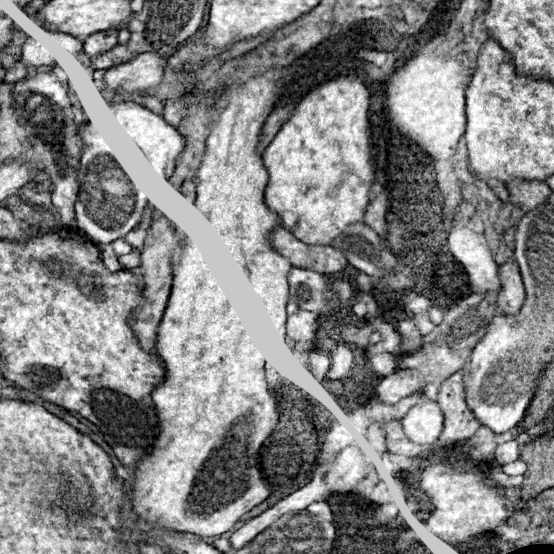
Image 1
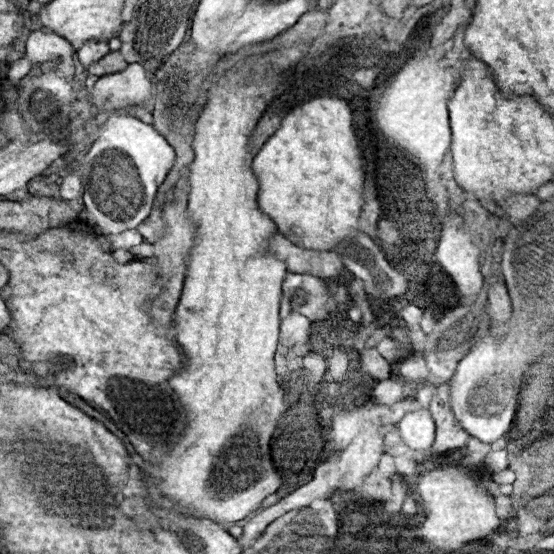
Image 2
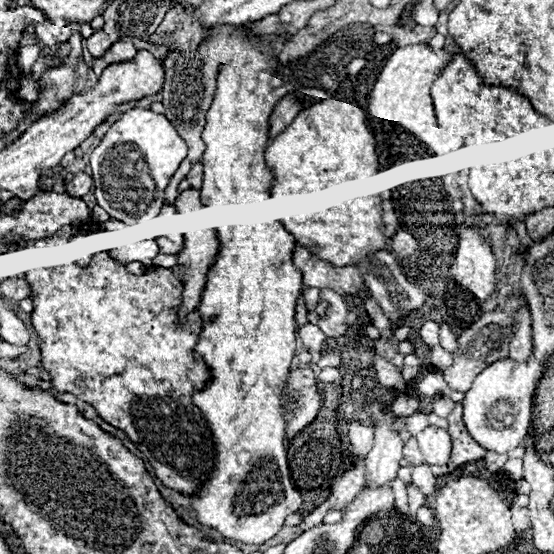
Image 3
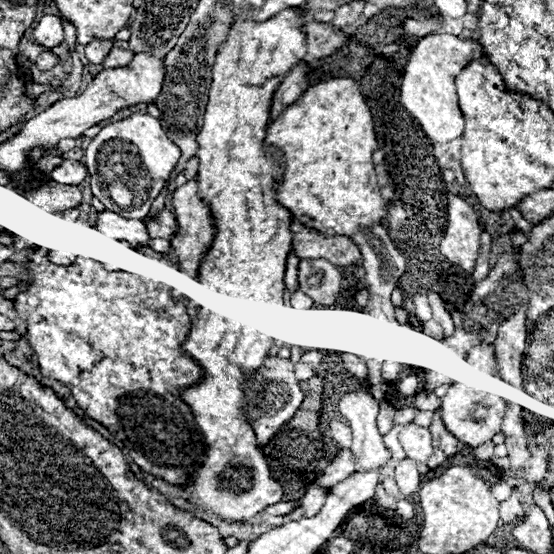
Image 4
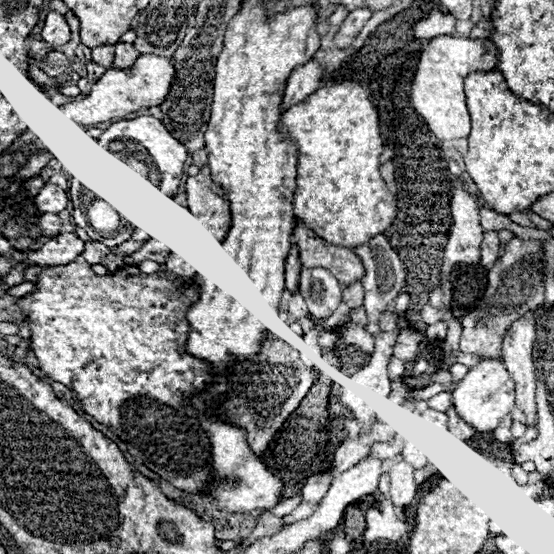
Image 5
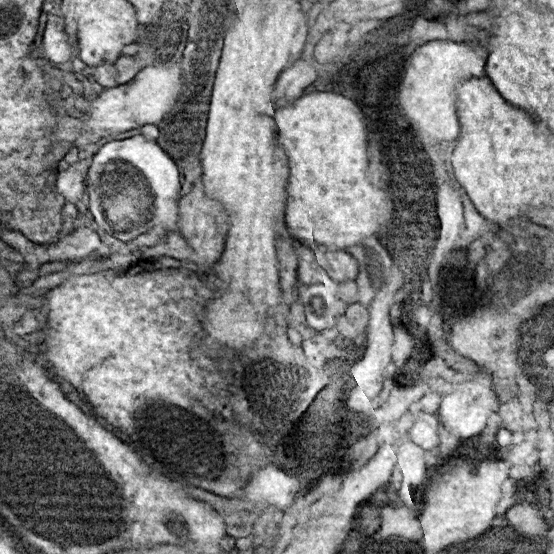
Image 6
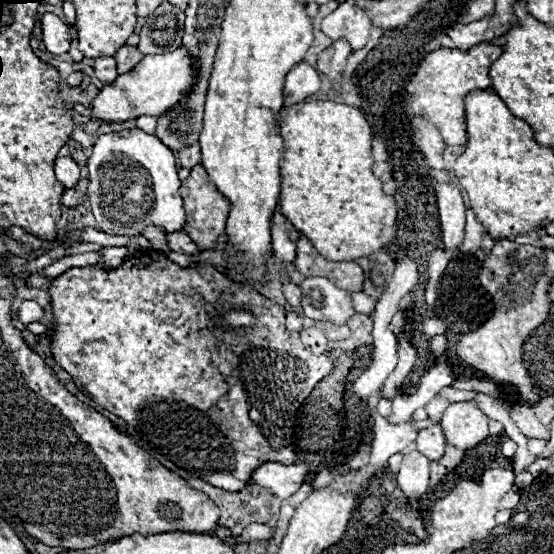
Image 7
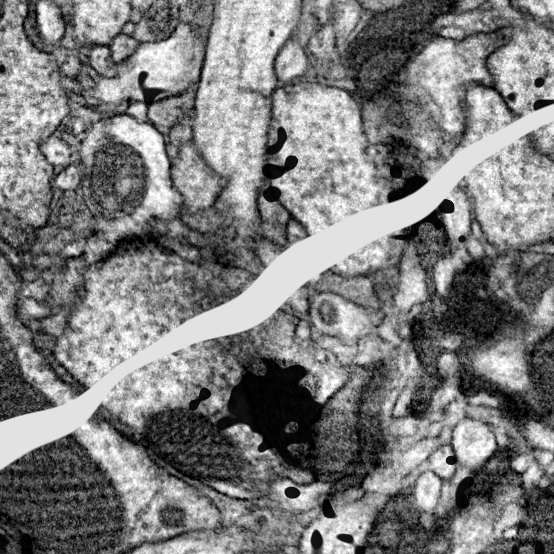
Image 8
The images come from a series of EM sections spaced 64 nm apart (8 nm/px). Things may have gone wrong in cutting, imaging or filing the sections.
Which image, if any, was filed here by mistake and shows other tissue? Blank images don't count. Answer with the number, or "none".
none

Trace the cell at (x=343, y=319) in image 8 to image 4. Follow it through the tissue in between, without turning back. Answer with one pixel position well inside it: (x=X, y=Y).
(x=321, y=278)

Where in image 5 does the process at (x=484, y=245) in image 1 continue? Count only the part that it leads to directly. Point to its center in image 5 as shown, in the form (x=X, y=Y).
(x=466, y=235)

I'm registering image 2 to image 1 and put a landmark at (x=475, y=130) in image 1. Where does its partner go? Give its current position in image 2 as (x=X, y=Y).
(x=460, y=143)

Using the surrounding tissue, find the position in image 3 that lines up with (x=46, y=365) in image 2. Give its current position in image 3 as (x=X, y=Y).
(x=64, y=383)

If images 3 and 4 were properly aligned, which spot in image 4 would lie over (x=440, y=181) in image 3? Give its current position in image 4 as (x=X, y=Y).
(x=430, y=154)

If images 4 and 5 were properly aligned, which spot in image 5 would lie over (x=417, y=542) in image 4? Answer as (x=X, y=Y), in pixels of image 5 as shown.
(x=409, y=549)

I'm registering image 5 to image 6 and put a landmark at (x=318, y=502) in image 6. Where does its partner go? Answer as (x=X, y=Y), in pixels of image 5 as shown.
(x=307, y=502)

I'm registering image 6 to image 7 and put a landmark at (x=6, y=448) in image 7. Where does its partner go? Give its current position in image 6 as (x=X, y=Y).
(x=9, y=457)

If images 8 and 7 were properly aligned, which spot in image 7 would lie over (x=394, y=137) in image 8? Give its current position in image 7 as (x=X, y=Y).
(x=402, y=150)

